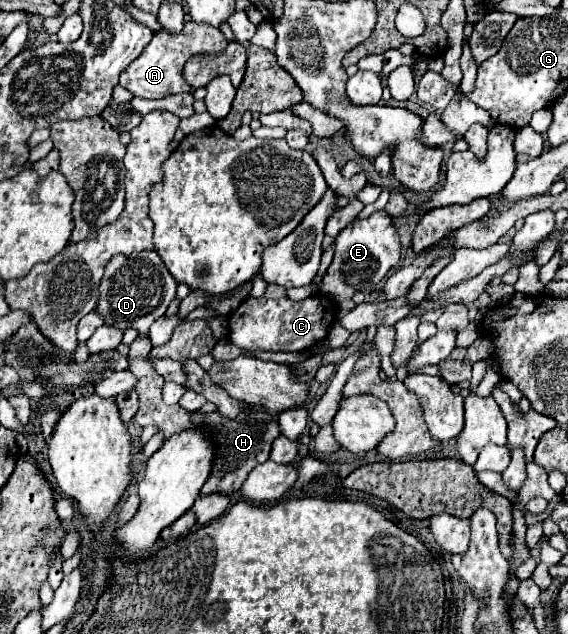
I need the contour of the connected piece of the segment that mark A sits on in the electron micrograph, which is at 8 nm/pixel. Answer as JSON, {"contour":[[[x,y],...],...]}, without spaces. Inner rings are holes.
{"contour":[[[186,22],[182,32],[166,34],[160,30],[154,34],[152,42],[144,48],[140,58],[136,58],[126,72],[120,74],[120,84],[140,98],[166,98],[170,94],[190,92],[188,82],[182,76],[184,64],[196,54],[218,54],[226,48],[224,34],[214,26],[198,26],[198,22]]]}

